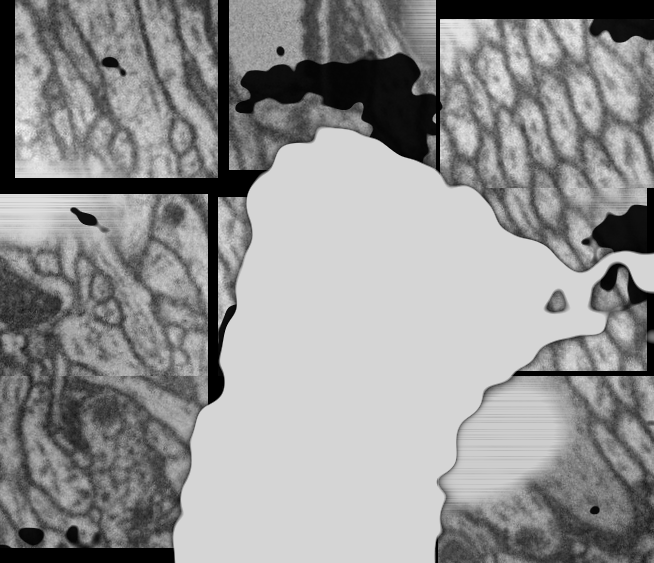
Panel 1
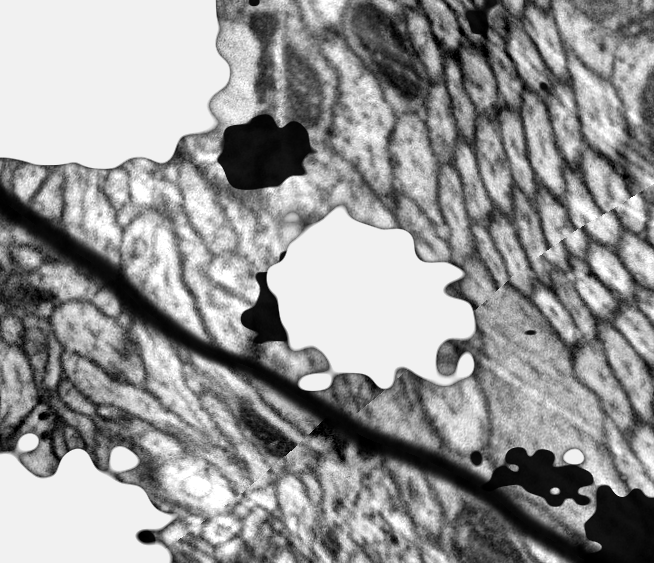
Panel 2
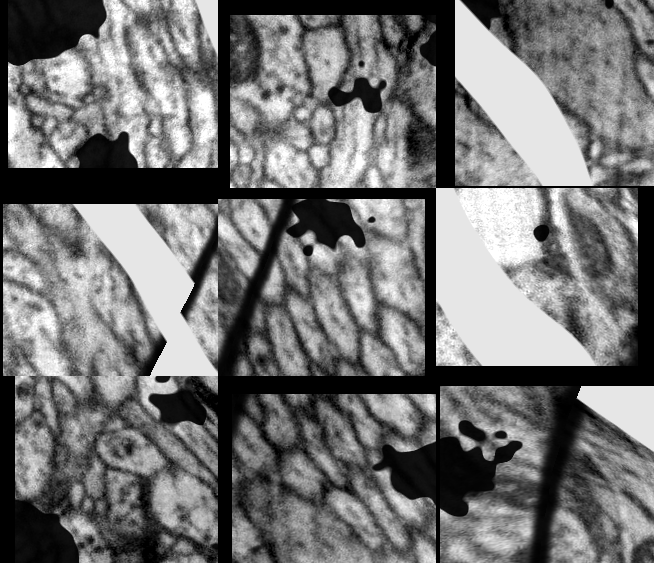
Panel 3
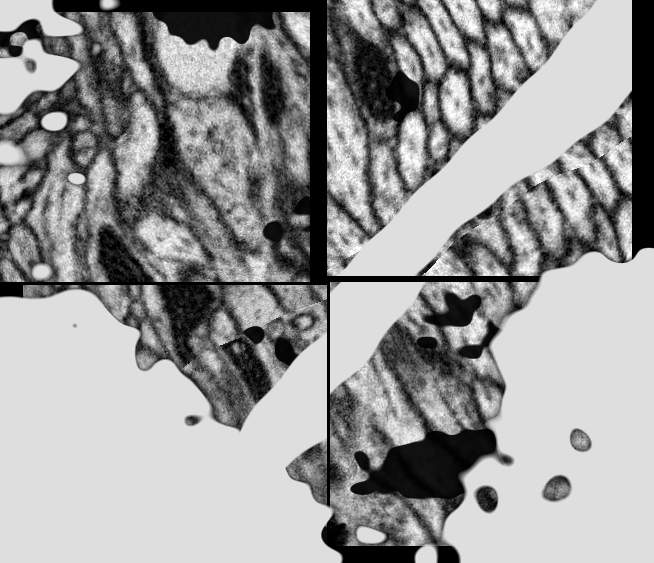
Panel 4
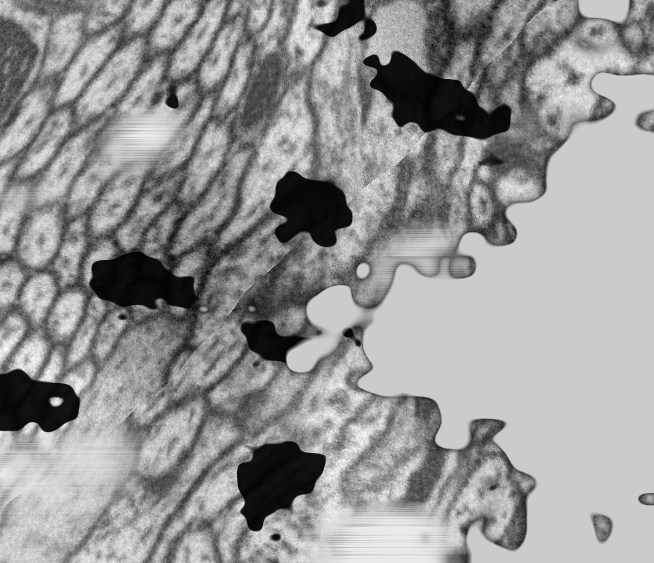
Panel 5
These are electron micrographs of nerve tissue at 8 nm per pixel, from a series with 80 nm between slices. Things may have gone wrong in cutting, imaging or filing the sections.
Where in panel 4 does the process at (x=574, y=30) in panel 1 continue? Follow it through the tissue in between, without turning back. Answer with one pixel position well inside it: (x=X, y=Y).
(x=525, y=28)

